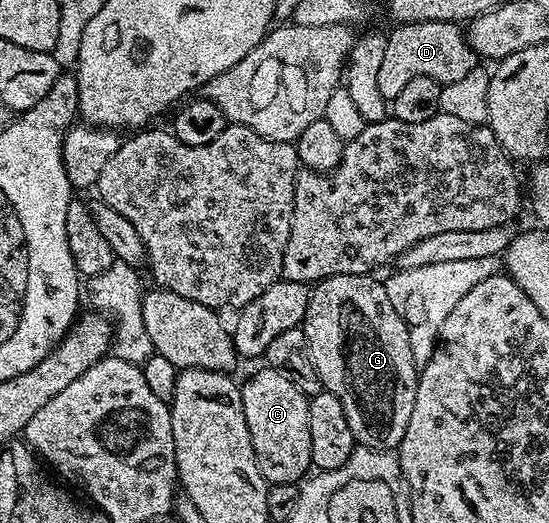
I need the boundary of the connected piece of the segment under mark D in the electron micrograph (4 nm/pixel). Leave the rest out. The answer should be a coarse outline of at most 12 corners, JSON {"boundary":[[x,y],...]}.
{"boundary":[[453,21],[398,23],[380,62],[380,95],[416,75],[446,86],[479,68]]}

